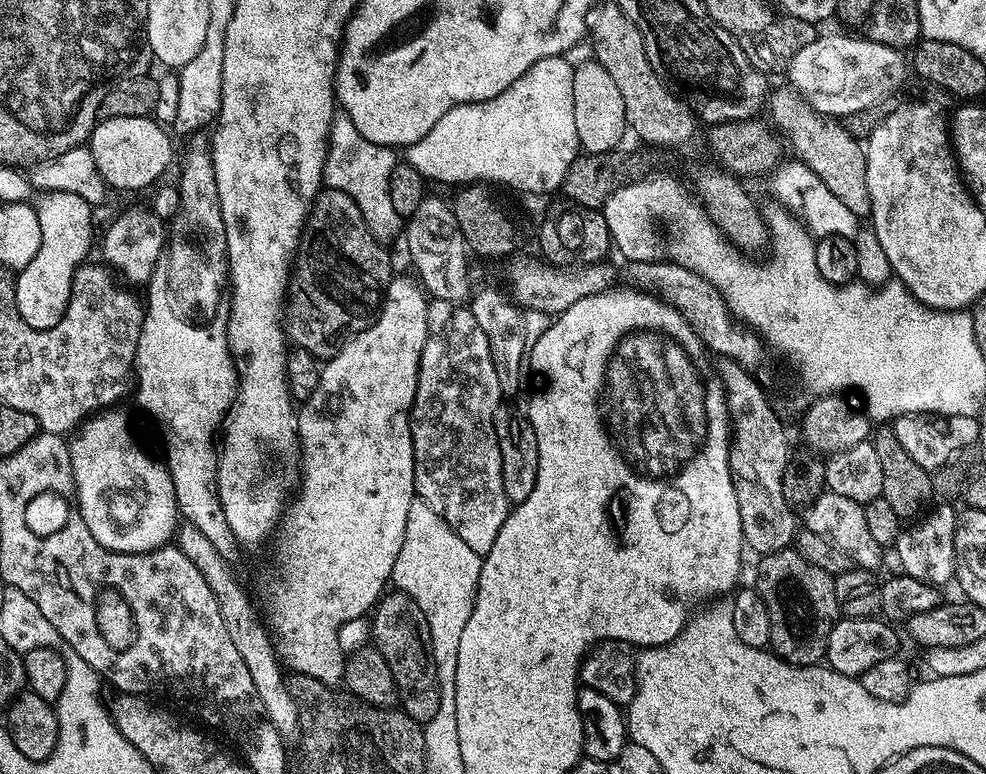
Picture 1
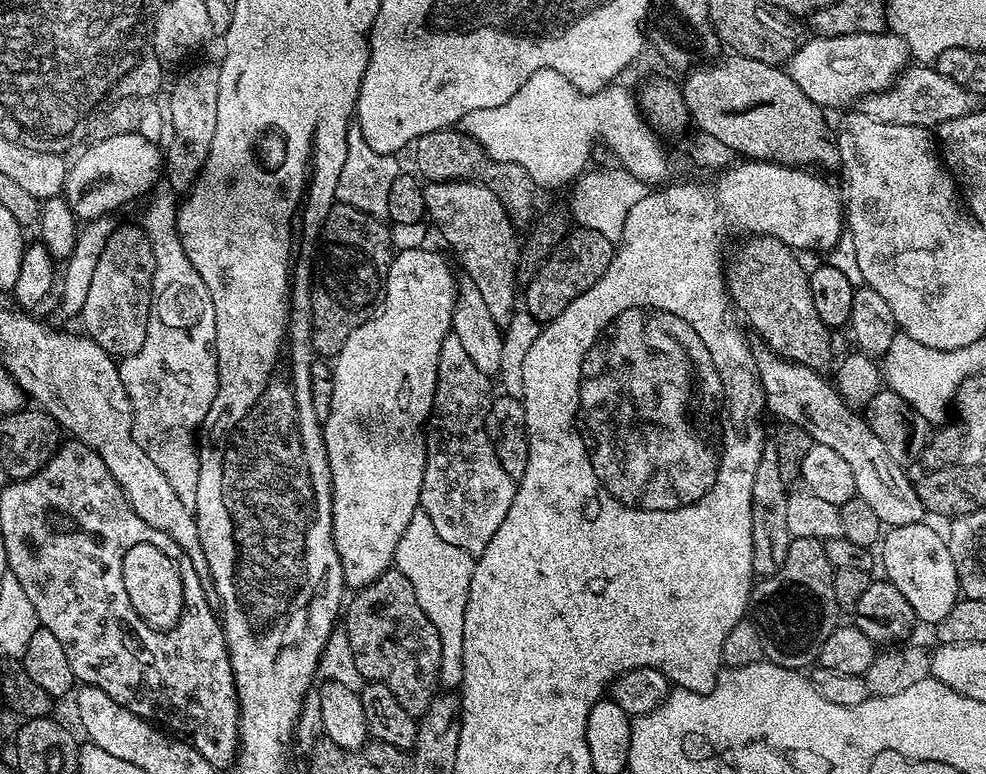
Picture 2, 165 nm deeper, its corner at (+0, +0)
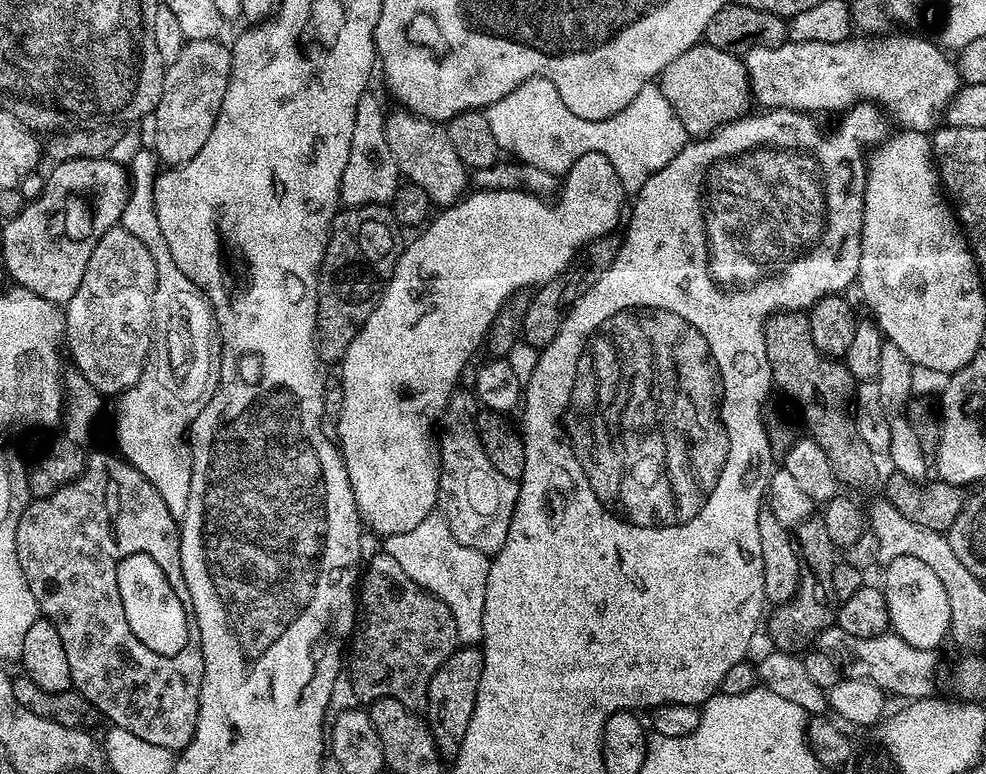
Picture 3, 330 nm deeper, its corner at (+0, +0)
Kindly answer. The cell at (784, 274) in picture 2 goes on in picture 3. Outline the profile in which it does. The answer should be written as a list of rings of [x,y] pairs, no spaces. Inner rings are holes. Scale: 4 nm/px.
[[[785,310],[771,316],[764,327],[766,334],[766,350],[768,361],[772,367],[772,378],[777,389],[781,388],[796,404],[801,404],[800,412],[804,415],[804,424],[808,427],[807,435],[822,446],[830,466],[834,470],[837,481],[841,485],[853,484],[856,488],[864,488],[876,476],[877,453],[870,450],[870,446],[858,434],[856,418],[854,415],[854,393],[857,381],[853,380],[847,363],[839,359],[824,356],[815,346],[811,337],[810,322],[808,316],[800,310]]]

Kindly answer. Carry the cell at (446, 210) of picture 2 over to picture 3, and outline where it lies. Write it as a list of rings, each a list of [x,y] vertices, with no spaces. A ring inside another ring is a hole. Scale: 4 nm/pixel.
[[[407,110],[389,111],[384,117],[386,126],[386,142],[396,159],[396,165],[401,177],[409,184],[422,186],[426,194],[431,198],[433,205],[447,206],[456,203],[470,188],[470,169],[458,158],[454,150],[454,142],[450,142],[450,134],[443,123],[428,120],[424,116],[413,116]]]

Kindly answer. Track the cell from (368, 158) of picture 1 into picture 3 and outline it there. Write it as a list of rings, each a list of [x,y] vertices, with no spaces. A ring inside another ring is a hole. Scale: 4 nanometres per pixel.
[[[365,94],[358,102],[354,114],[354,138],[350,138],[350,158],[346,158],[346,170],[342,170],[340,203],[350,208],[361,208],[367,204],[391,205],[402,177],[394,154],[386,142],[384,117],[386,108],[373,94]]]

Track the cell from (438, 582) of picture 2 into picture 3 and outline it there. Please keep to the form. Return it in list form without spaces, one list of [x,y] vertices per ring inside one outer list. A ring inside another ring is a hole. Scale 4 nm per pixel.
[[[433,510],[426,518],[422,518],[422,522],[414,526],[414,530],[406,530],[406,534],[394,534],[387,537],[383,541],[382,548],[390,554],[390,558],[394,558],[394,562],[398,562],[398,566],[402,566],[402,570],[406,570],[406,574],[410,574],[410,578],[414,578],[414,582],[418,582],[418,586],[422,586],[430,594],[446,602],[446,606],[450,606],[450,614],[454,614],[456,639],[461,645],[476,646],[483,641],[482,610],[486,606],[489,557],[482,555],[478,550],[470,550],[470,546],[462,546],[462,542],[454,538],[446,518],[436,510]]]

